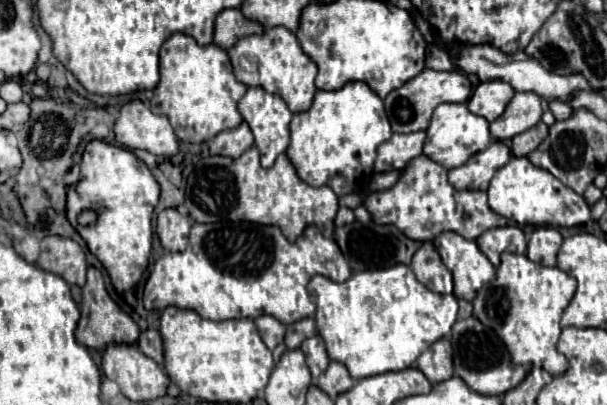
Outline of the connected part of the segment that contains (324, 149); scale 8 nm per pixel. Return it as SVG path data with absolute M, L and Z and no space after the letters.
M348 82L340 90L326 92L318 90L314 96L314 104L306 112L298 112L292 118L292 130L290 130L290 146L286 150L290 162L294 164L298 176L310 184L310 186L332 186L338 196L366 190L370 176L372 176L372 166L376 160L376 148L386 142L392 136L390 122L384 112L384 102L382 98L372 92L364 82Z

